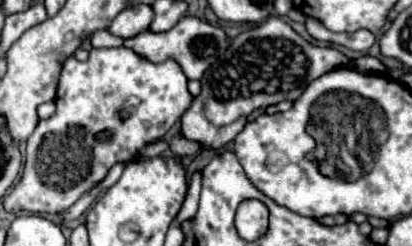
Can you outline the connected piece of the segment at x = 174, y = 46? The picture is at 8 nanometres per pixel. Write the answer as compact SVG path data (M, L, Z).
M184 16L168 32L154 34L150 30L144 30L124 42L126 48L132 48L136 54L140 54L152 62L164 62L168 58L174 58L182 66L184 74L190 80L200 80L202 74L210 68L210 64L228 48L228 44L230 44L230 38L226 36L226 32L222 28L216 28L216 26L212 26L200 18L194 18L194 16Z

